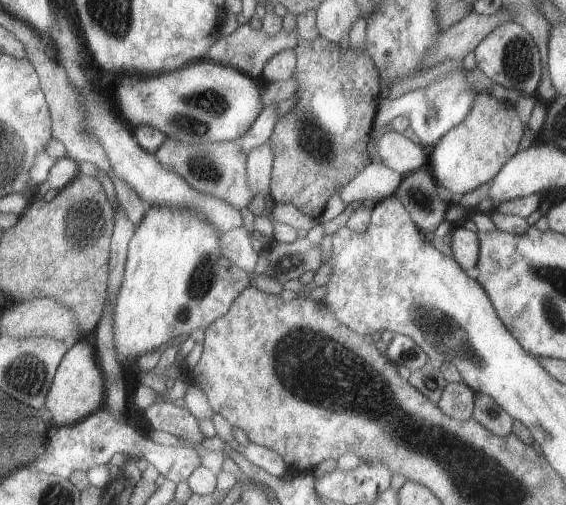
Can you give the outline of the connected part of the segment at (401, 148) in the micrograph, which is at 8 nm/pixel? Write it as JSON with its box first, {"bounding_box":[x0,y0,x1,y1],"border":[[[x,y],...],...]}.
{"bounding_box":[377,131,430,176],"border":[[[396,131],[387,132],[377,139],[377,153],[383,164],[403,176],[430,165],[429,150]]]}

